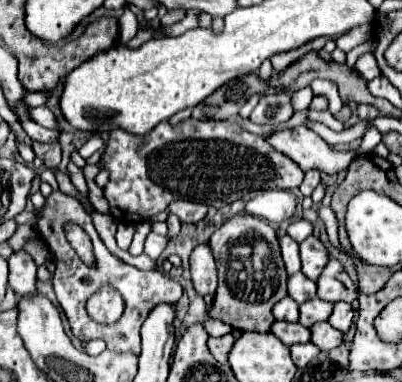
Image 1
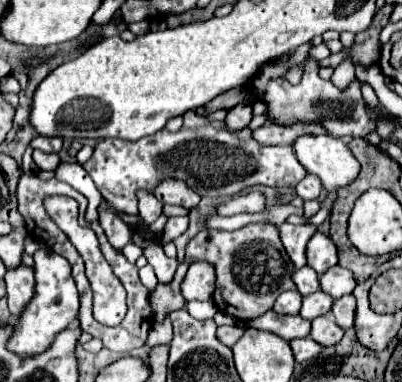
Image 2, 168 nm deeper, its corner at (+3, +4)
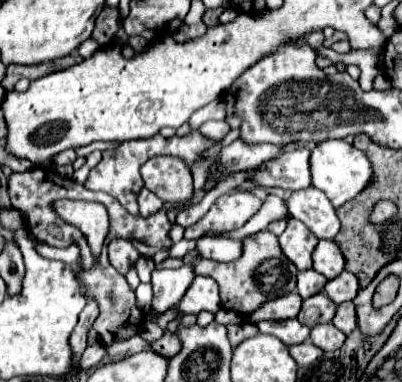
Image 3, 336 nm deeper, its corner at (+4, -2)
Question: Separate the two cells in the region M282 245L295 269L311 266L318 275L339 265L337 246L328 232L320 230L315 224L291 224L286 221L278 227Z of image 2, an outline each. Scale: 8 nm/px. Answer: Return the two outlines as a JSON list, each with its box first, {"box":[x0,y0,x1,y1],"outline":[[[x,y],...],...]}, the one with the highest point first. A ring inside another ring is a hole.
[{"box":[278,221,319,269],"outline":[[[284,221],[282,225],[278,227],[282,245],[284,245],[286,253],[292,260],[292,263],[294,263],[295,269],[307,266],[307,244],[315,232],[319,230],[319,227],[309,222],[294,225]]]},{"box":[306,230,339,275],"outline":[[[319,230],[310,238],[306,248],[307,266],[311,266],[318,275],[339,265],[337,246],[330,239],[328,232]]]}]

